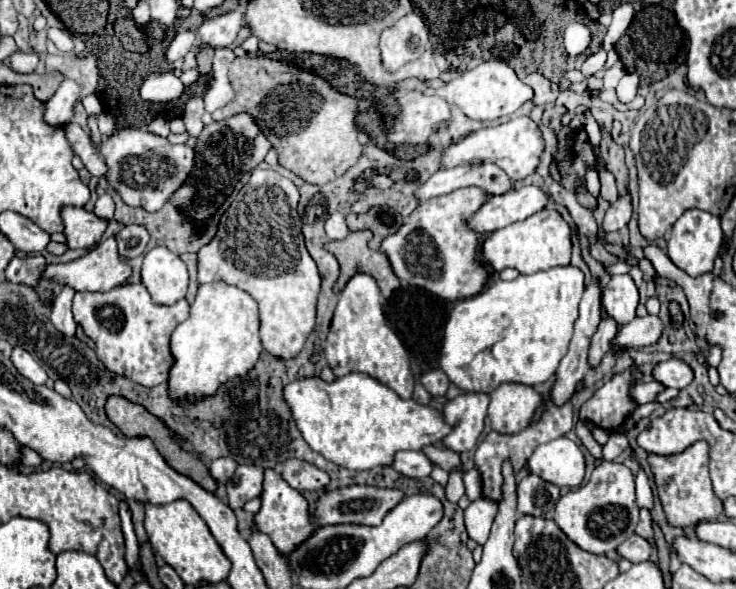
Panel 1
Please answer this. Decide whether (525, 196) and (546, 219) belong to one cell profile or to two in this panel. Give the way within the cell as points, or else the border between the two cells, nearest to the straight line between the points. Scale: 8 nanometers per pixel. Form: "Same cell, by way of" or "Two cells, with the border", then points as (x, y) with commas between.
Two cells, with the border (484, 236), (498, 229), (508, 227), (512, 223), (524, 221), (530, 215), (534, 215), (534, 213), (538, 213), (538, 211), (546, 208)

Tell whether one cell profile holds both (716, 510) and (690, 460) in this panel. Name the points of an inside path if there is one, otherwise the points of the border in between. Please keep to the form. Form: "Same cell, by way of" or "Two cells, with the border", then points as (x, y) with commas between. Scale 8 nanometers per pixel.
Same cell, by way of (696, 490)

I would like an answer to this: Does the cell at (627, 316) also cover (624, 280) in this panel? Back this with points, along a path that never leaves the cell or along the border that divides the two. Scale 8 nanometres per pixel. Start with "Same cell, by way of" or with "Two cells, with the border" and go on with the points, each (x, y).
Same cell, by way of (628, 315)

